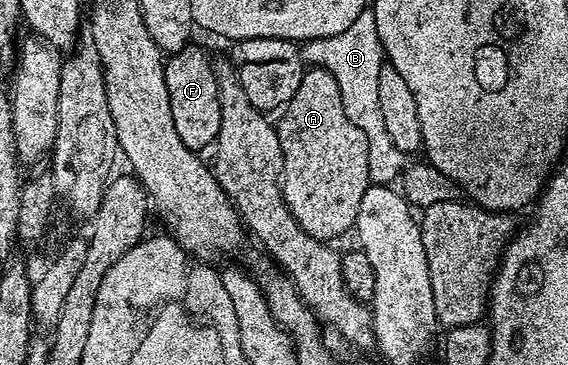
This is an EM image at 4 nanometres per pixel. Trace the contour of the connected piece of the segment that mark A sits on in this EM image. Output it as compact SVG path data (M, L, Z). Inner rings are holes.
M305 68L298 91L294 91L280 115L275 127L282 147L284 172L280 190L284 192L286 207L306 235L335 242L335 237L355 226L362 195L366 195L370 184L366 135L346 119L338 83L334 83L334 75L325 69Z

